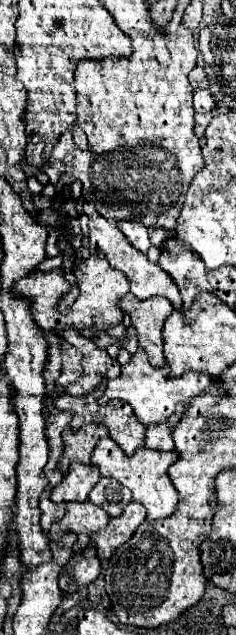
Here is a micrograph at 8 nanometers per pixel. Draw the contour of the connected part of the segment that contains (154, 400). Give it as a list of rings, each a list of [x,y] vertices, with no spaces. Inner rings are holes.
[[[138,349],[130,361],[122,367],[122,373],[118,379],[110,379],[106,389],[104,389],[104,395],[98,399],[100,405],[108,405],[108,401],[114,401],[114,399],[120,399],[124,403],[128,403],[132,409],[134,409],[134,415],[138,417],[140,423],[144,425],[150,425],[150,423],[162,423],[166,421],[174,407],[180,403],[180,401],[192,401],[194,397],[202,395],[206,389],[212,387],[212,383],[218,383],[218,379],[210,377],[210,375],[204,375],[204,373],[184,373],[180,377],[168,377],[168,371],[164,371],[164,367],[152,367],[148,363],[148,357],[144,353],[144,349]]]

